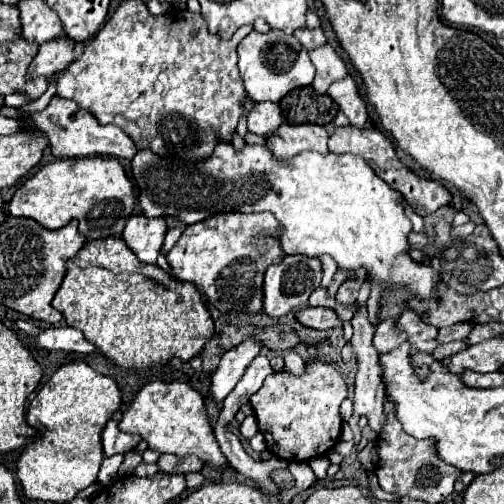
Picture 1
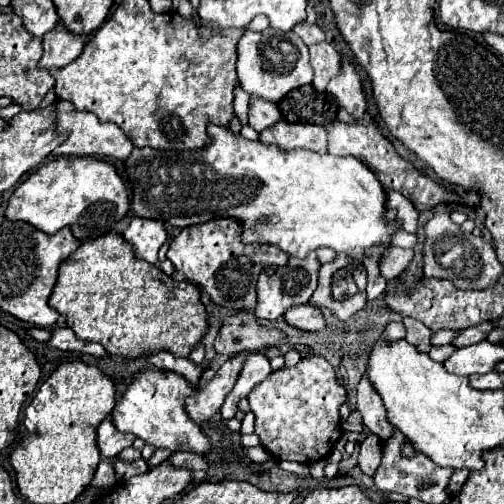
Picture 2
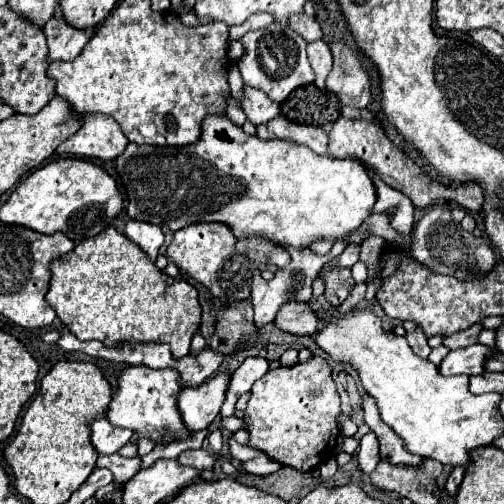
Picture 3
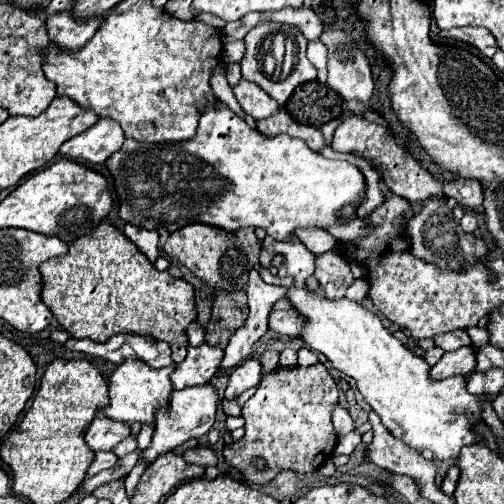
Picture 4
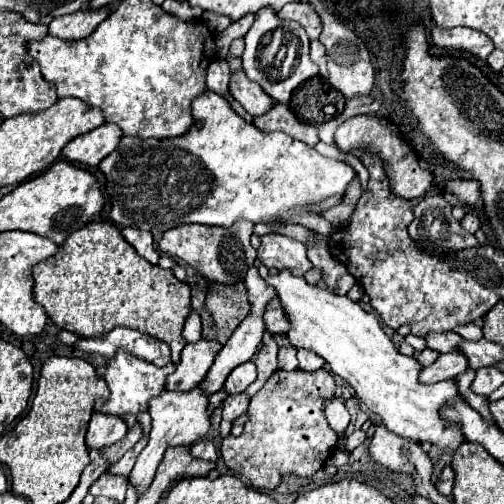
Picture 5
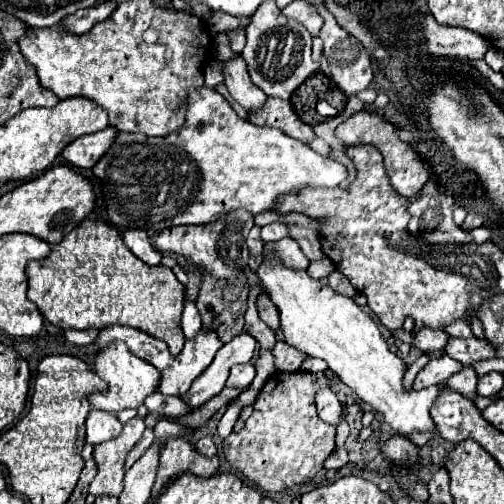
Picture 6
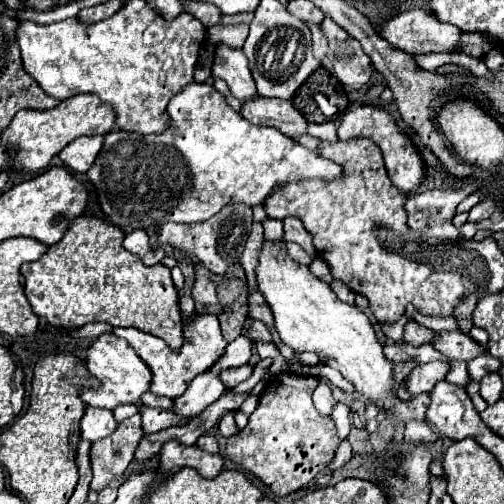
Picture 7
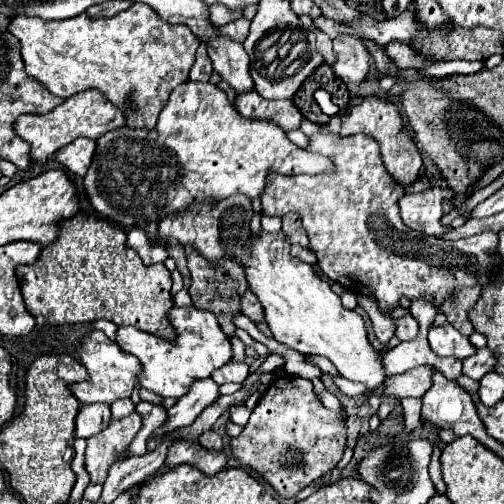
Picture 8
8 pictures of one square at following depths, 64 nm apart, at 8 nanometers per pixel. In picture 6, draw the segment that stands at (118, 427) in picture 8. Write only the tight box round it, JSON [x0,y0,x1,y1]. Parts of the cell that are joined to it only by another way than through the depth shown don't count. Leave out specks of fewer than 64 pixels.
[88,416,146,496]

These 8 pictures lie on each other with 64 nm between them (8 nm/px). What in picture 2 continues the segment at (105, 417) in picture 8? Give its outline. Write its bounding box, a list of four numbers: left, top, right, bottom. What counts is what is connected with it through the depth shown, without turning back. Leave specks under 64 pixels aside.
[98,416,136,458]

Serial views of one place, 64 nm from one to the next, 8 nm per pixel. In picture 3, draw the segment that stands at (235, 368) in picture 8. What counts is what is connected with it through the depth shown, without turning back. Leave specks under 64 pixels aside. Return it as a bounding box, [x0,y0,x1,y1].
[222,356,268,416]

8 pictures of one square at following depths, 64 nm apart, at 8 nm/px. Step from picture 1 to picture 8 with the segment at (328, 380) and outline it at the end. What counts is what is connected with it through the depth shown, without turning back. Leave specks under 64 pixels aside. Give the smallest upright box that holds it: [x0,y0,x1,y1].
[230,374,346,498]

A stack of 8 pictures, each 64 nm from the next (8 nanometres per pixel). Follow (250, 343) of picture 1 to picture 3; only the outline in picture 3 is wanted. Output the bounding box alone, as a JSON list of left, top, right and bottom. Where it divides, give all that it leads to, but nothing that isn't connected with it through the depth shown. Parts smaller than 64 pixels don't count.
[180,370,232,432]

